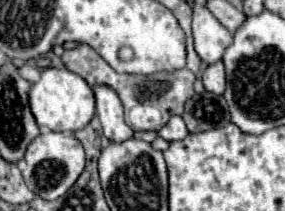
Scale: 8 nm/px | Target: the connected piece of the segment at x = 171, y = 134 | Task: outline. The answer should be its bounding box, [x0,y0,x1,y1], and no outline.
[158,117,188,141]

